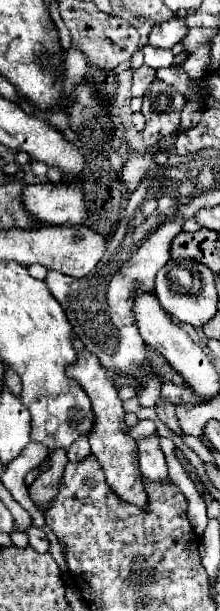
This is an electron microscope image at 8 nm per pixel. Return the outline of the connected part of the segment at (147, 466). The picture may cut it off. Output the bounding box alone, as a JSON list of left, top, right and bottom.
[138,434,166,480]

